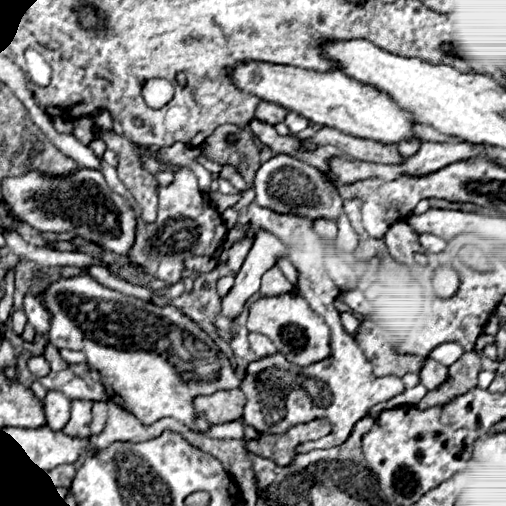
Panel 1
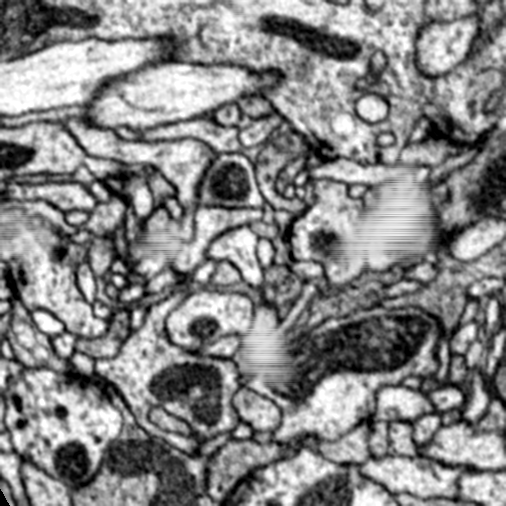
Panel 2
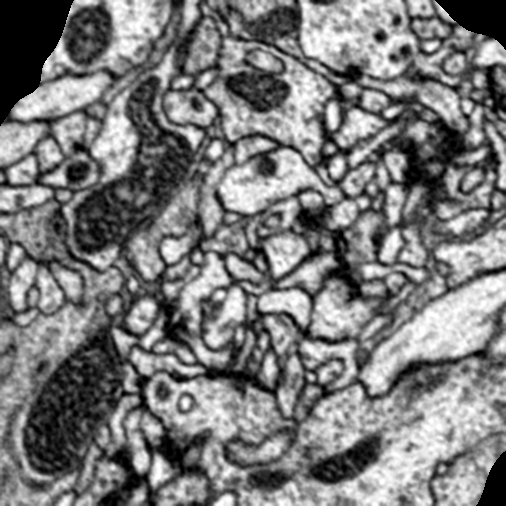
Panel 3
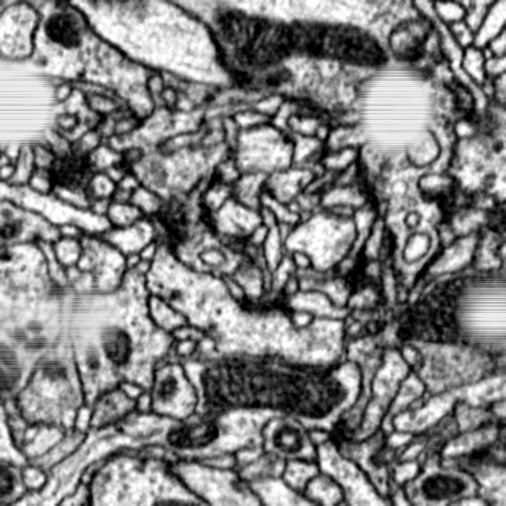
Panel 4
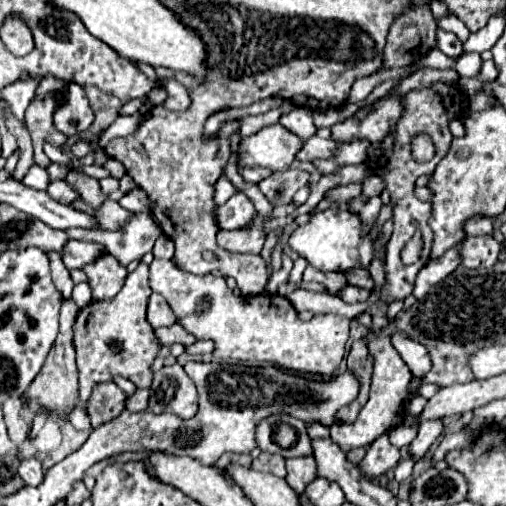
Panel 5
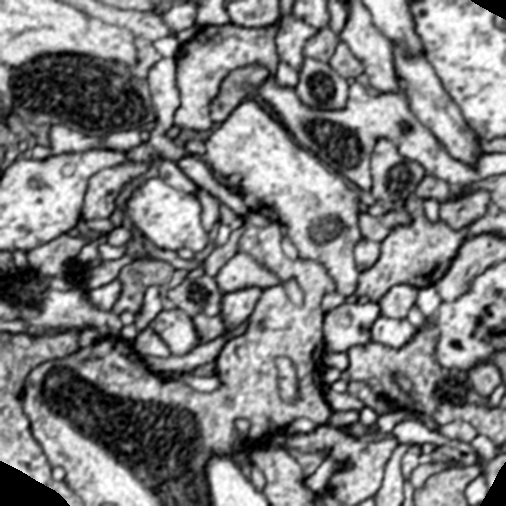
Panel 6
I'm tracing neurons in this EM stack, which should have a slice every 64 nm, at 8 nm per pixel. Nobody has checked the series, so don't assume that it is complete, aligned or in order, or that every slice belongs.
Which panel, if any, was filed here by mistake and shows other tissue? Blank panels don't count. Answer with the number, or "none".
none

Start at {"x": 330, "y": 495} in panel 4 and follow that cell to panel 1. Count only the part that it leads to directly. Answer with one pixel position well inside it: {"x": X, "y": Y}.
{"x": 55, "y": 407}

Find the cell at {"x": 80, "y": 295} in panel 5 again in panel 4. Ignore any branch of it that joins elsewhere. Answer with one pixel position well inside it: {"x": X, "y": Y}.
{"x": 87, "y": 282}

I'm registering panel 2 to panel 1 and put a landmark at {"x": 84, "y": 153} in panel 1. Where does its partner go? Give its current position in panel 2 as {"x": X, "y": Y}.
{"x": 434, "y": 179}

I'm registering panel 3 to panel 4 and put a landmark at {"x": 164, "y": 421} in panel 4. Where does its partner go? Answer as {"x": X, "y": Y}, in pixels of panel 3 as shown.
{"x": 170, "y": 82}

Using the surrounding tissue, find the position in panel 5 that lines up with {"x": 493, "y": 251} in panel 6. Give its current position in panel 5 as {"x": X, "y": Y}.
{"x": 47, "y": 377}

